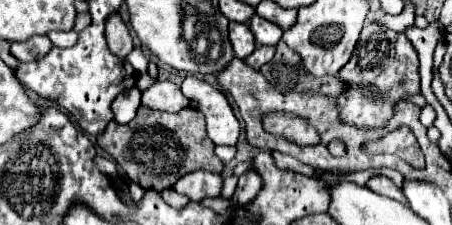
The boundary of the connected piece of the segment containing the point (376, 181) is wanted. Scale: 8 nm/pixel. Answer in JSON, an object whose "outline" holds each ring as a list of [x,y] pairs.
{"outline":[[[374,176],[369,180],[367,186],[369,186],[373,192],[381,194],[381,196],[389,196],[389,198],[393,198],[393,200],[399,200],[399,202],[407,204],[407,198],[403,196],[403,192],[386,176]]]}

